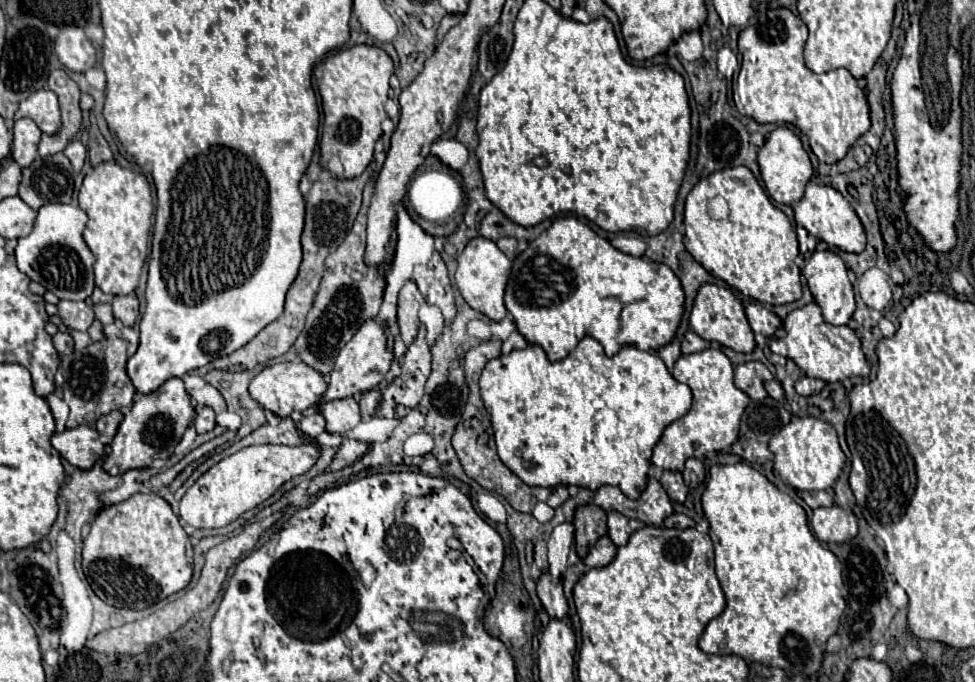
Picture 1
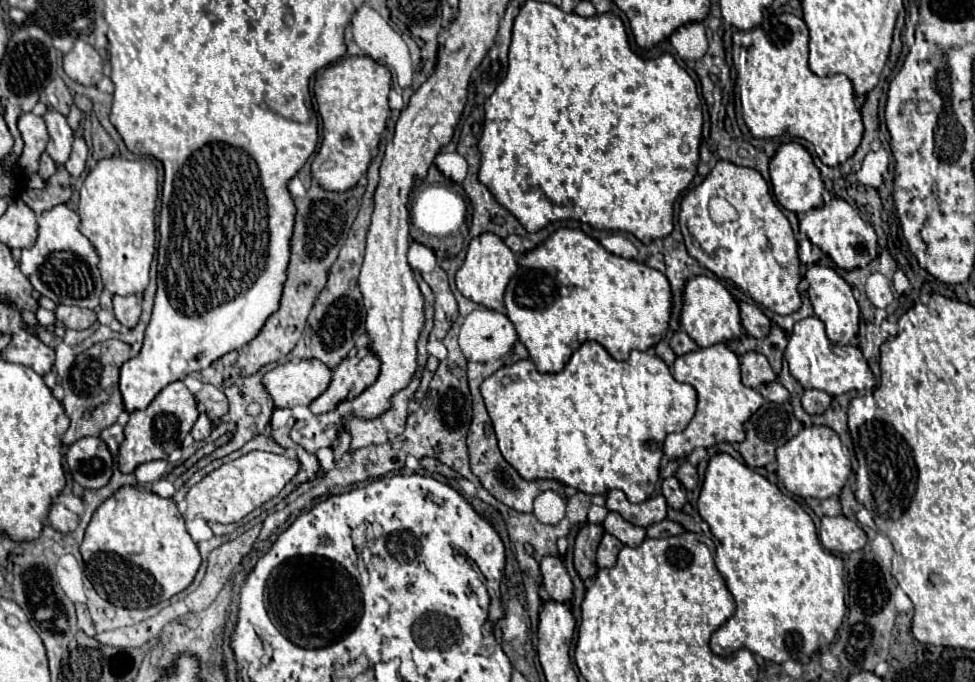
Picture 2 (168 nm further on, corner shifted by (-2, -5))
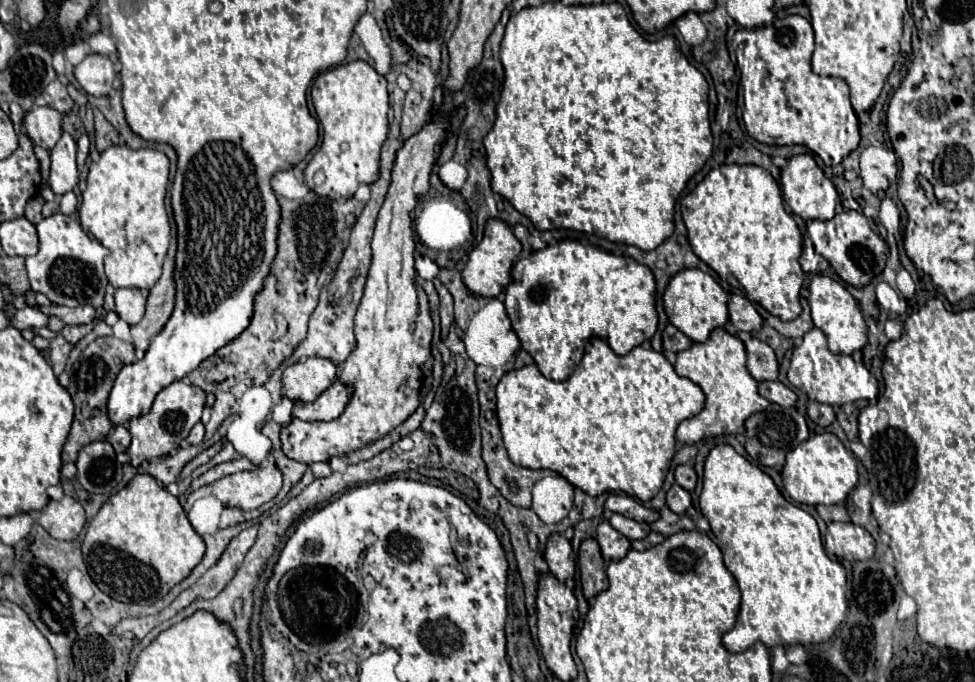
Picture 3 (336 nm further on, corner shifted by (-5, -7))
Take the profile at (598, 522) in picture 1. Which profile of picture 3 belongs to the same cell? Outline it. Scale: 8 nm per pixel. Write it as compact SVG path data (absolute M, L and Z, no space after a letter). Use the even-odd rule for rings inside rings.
M584 540L580 546L580 580L586 600L596 598L608 588L606 566L596 540Z

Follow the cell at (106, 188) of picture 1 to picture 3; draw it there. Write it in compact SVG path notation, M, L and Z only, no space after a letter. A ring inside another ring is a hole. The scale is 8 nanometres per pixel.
M126 144L106 148L100 158L90 164L78 220L86 234L110 250L104 266L114 288L150 290L162 274L170 246L170 220L164 206L168 172L170 160L164 152L152 148L132 150Z

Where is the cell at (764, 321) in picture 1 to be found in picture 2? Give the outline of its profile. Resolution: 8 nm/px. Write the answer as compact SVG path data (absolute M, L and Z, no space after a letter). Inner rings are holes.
M739 302L741 308L741 322L749 336L753 338L765 338L771 332L771 320L763 314L763 310L757 304Z

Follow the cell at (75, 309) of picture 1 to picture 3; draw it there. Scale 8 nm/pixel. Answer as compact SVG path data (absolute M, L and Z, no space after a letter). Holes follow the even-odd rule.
M50 306L50 308L44 308L42 310L46 314L54 314L58 316L60 320L64 320L66 324L92 324L94 322L94 308L92 306L78 306L78 308L68 308L68 306Z

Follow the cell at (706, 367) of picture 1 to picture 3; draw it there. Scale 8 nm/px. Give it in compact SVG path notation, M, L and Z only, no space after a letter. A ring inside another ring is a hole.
M714 328L706 342L694 342L688 350L678 352L676 362L674 362L674 370L678 372L678 376L690 378L706 394L706 404L704 404L702 412L692 416L692 418L688 418L688 420L684 420L678 426L676 438L686 442L686 444L694 444L694 442L698 442L698 440L702 440L706 436L720 436L724 432L728 432L728 434L744 434L744 420L748 416L752 416L754 412L760 412L760 410L768 408L768 404L770 404L766 398L762 398L758 394L758 382L750 376L750 372L746 368L746 348L744 348L742 340L738 336L732 336L724 328Z

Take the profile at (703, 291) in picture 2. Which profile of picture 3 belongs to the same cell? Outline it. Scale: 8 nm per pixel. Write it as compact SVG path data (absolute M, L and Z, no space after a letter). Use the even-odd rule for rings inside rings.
M686 268L674 274L664 290L662 302L668 320L692 342L708 340L712 328L720 328L728 322L728 294L708 272L702 272L700 268Z

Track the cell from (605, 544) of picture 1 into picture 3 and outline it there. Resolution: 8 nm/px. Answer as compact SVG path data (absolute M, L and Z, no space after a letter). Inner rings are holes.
M602 520L598 524L596 540L600 544L600 550L602 550L602 556L606 562L620 560L630 550L630 540L624 534L620 534L616 528L612 528L608 520Z

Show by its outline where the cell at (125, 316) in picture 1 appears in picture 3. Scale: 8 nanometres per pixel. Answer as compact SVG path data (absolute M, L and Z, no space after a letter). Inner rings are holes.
M118 288L114 294L114 300L116 300L116 314L124 322L134 326L142 320L146 298L138 288Z

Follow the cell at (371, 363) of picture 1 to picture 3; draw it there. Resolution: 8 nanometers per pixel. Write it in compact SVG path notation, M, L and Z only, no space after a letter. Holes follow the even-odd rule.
M334 382L324 394L320 394L314 402L294 402L292 416L298 420L334 420L340 416L340 412L346 408L350 400L352 390L348 386L342 386L340 382Z

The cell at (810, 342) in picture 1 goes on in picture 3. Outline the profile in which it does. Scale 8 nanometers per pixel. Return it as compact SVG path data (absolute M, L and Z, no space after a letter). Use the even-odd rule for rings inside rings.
M812 328L804 338L802 344L796 346L788 370L788 380L798 390L806 392L810 400L830 404L830 406L842 406L856 400L876 400L879 395L879 386L876 378L864 368L862 362L854 362L852 356L840 356L832 354L826 344L826 336Z

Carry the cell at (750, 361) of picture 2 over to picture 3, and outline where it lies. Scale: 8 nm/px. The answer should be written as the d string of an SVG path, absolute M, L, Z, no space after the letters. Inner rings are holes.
M750 338L746 342L746 350L748 350L748 370L758 382L778 378L778 360L774 350L766 342Z

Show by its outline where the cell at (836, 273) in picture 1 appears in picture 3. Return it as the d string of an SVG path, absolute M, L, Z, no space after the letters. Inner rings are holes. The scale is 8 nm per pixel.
M814 276L810 282L810 310L812 310L812 320L814 326L820 328L824 332L824 336L828 338L828 348L834 354L844 354L850 356L856 350L862 350L864 344L868 342L866 338L866 322L862 318L862 312L856 304L856 300L852 298L852 294L836 280L828 278L828 276Z

